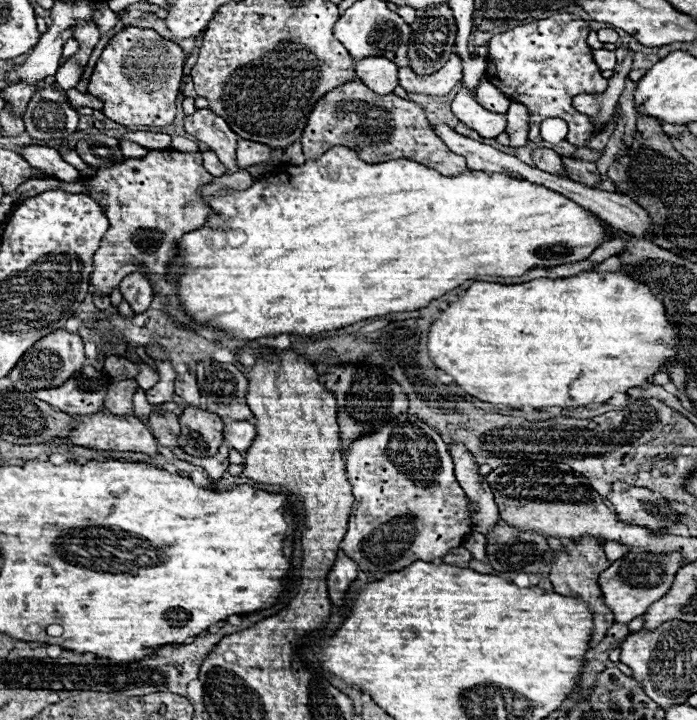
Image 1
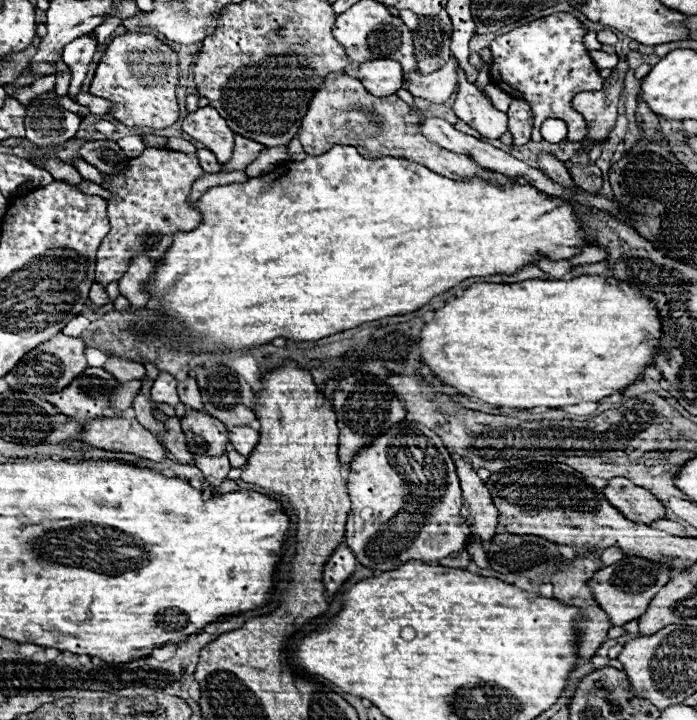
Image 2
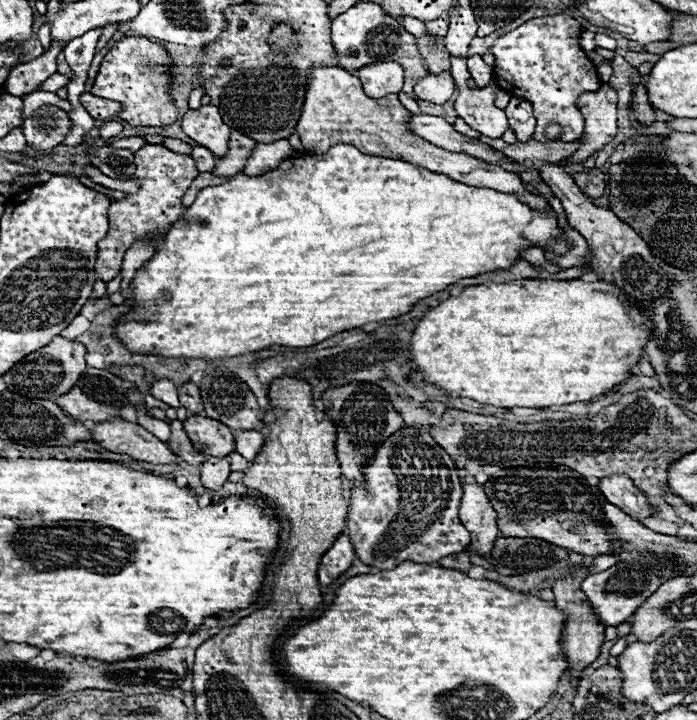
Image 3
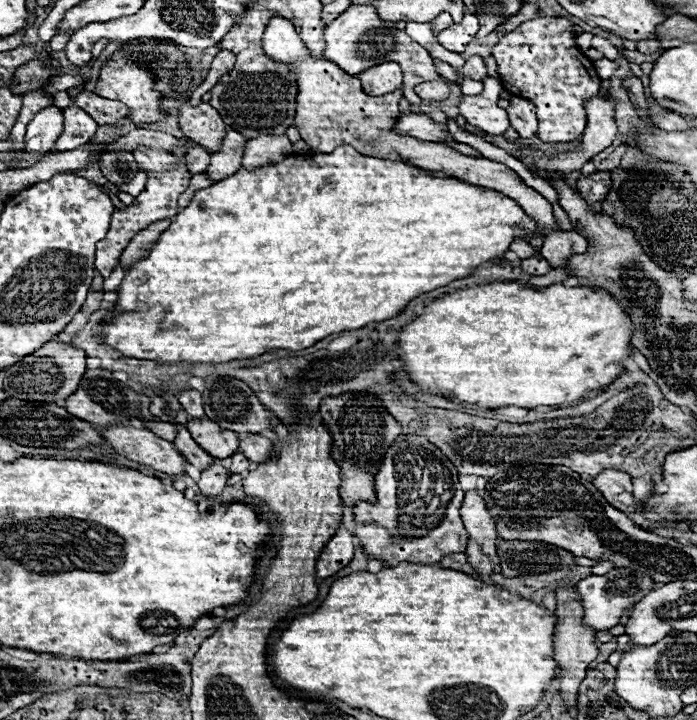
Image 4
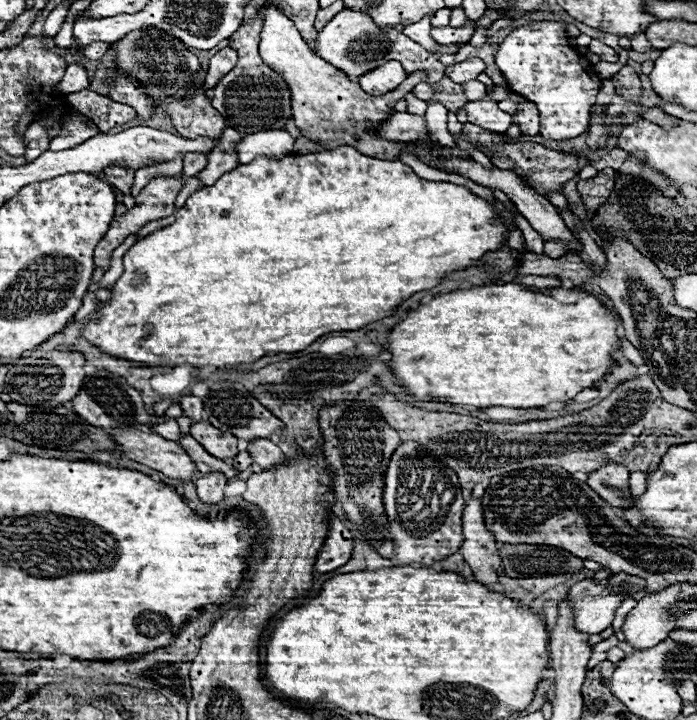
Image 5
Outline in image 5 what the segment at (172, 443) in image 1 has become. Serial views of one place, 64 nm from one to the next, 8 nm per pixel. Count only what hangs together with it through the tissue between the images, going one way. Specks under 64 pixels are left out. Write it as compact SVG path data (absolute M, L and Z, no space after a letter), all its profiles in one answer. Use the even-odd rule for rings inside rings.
M180 434L180 446L186 450L186 454L194 460L194 464L196 464L196 468L202 472L202 474L208 474L208 472L222 472L226 478L234 478L238 472L232 468L232 466L228 466L228 464L224 464L222 460L218 460L218 458L214 458L214 456L210 456L190 434Z

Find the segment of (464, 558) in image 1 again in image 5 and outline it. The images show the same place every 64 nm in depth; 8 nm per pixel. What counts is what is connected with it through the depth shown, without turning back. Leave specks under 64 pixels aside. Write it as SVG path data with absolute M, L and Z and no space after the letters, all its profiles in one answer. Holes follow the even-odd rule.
M456 552L456 554L448 556L448 558L444 558L444 560L442 560L442 570L454 570L454 572L458 572L458 574L466 576L468 580L470 580L470 578L474 578L474 574L472 574L470 566L464 562L464 558L462 558L462 554L460 554L460 552Z

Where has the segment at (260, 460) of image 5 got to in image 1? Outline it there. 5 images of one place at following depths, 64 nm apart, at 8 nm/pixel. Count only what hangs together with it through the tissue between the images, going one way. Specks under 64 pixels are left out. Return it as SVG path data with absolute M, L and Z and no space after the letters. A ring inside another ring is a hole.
M230 420L224 424L224 438L230 448L246 452L256 436L256 428L246 420Z

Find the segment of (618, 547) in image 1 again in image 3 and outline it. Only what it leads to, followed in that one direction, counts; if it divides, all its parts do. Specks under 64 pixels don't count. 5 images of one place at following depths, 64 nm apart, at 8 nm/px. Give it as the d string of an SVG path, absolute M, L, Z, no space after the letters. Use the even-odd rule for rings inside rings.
M602 554L602 556L594 558L592 568L594 568L594 572L602 572L602 570L606 570L606 568L614 566L616 562L618 562L618 558L612 558L612 556L608 556L608 554Z

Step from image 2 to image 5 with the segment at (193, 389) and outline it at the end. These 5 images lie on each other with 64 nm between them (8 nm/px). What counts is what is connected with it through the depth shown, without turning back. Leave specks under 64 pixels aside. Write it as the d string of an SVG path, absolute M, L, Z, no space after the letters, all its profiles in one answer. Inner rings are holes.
M192 394L180 396L180 406L182 406L184 414L192 418L192 422L202 422L206 418L204 408L202 408L202 400L198 396L192 396Z

